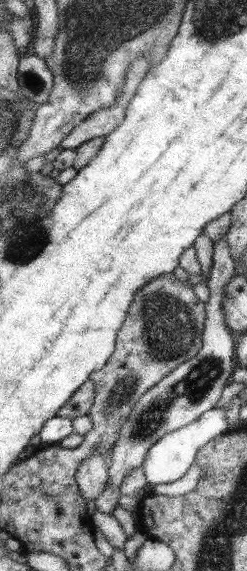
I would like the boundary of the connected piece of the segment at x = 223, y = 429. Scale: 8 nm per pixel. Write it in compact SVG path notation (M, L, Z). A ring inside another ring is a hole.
M215 408L203 415L199 421L162 437L161 441L151 448L145 463L149 483L155 486L159 483L173 483L175 480L183 479L197 463L199 452L203 447L217 437L229 433L231 421L227 418L227 413L224 408Z

